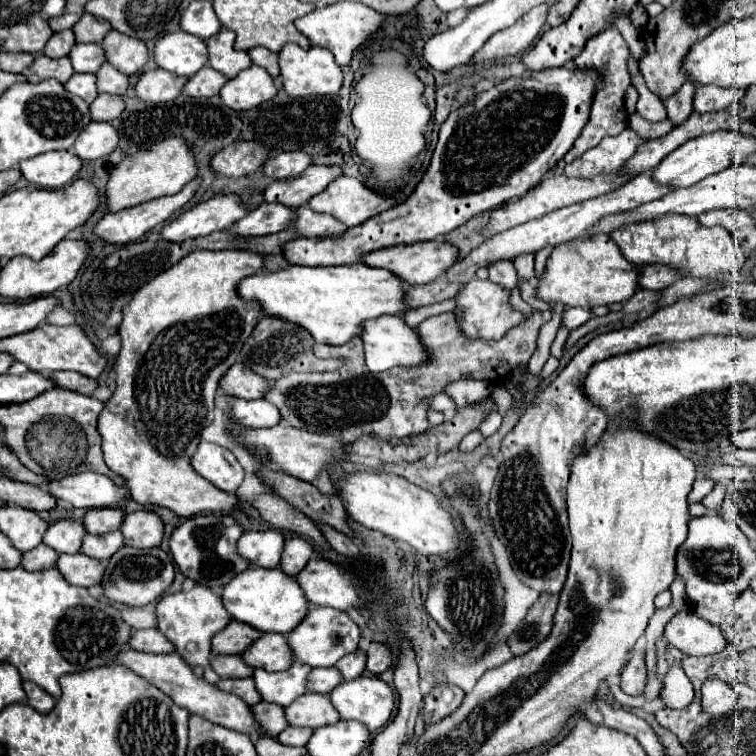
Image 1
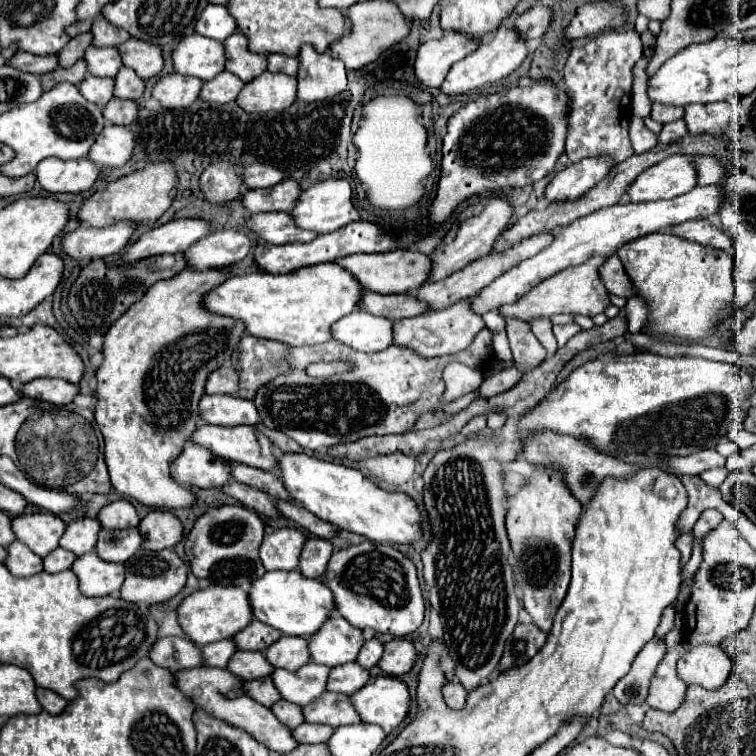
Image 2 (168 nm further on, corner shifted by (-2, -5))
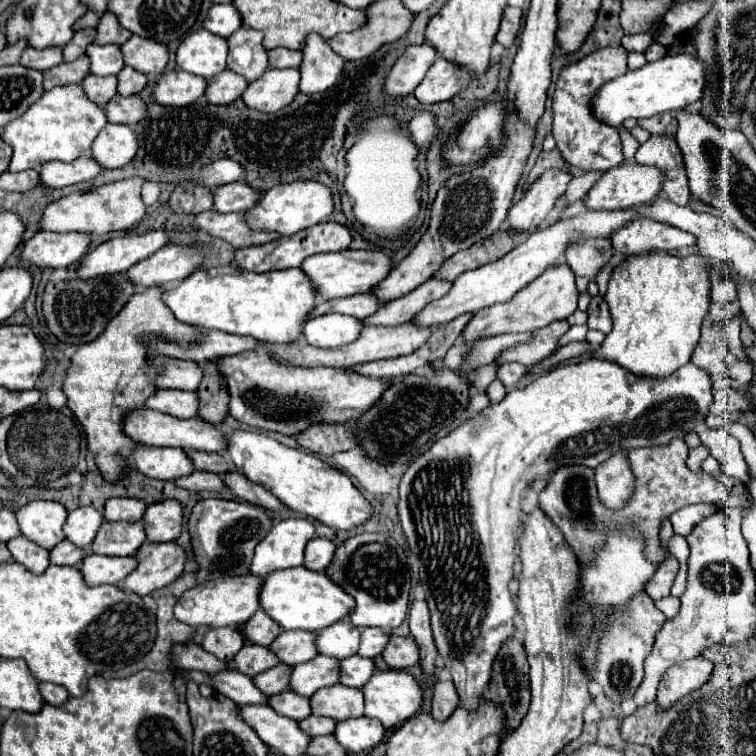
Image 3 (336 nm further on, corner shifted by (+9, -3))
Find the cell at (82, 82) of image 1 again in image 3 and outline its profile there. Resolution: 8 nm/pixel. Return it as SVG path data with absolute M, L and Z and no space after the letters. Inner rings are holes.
M88 74L84 80L82 80L82 88L84 88L84 94L96 102L98 106L104 106L114 94L116 94L116 76L92 76Z

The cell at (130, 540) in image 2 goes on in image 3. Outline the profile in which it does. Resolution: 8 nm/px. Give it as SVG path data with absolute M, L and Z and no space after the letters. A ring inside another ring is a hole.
M104 522L92 542L92 552L104 556L132 556L144 540L142 522Z

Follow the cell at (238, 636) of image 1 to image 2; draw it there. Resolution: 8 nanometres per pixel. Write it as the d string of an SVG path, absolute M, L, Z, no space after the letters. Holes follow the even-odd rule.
M253 620L247 628L243 628L239 634L235 634L235 644L239 650L267 650L273 642L277 642L281 636L279 630Z

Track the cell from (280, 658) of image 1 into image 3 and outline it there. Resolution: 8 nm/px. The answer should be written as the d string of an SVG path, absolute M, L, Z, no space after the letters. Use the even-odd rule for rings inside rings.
M296 630L282 632L270 644L270 648L280 658L280 662L288 666L308 662L318 654L314 646L314 632L296 632Z

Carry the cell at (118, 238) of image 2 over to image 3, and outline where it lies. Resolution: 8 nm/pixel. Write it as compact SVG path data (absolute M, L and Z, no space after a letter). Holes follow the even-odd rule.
M38 232L22 250L22 258L40 268L68 268L90 250L92 236L84 232Z

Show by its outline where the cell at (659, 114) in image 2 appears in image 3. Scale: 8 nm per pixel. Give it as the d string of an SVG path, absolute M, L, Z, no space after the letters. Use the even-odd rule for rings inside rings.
M664 112L660 116L652 116L652 118L644 118L644 120L638 120L638 126L646 128L650 134L662 134L670 128L672 124L672 112Z

